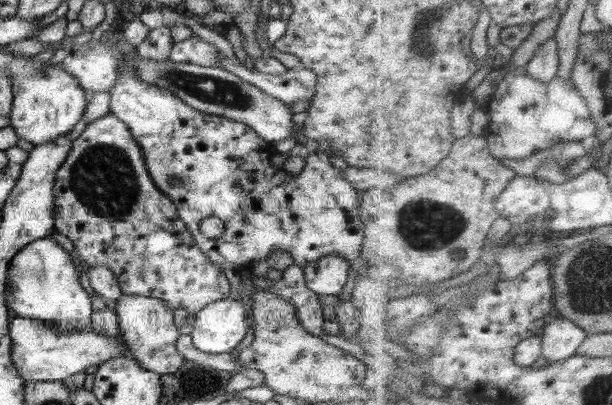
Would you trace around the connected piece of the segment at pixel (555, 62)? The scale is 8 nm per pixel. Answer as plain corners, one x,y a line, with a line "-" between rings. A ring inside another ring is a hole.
552,38
540,46
527,67
528,73
545,82
551,82
555,77
558,77
562,66
559,45
560,42
557,38

